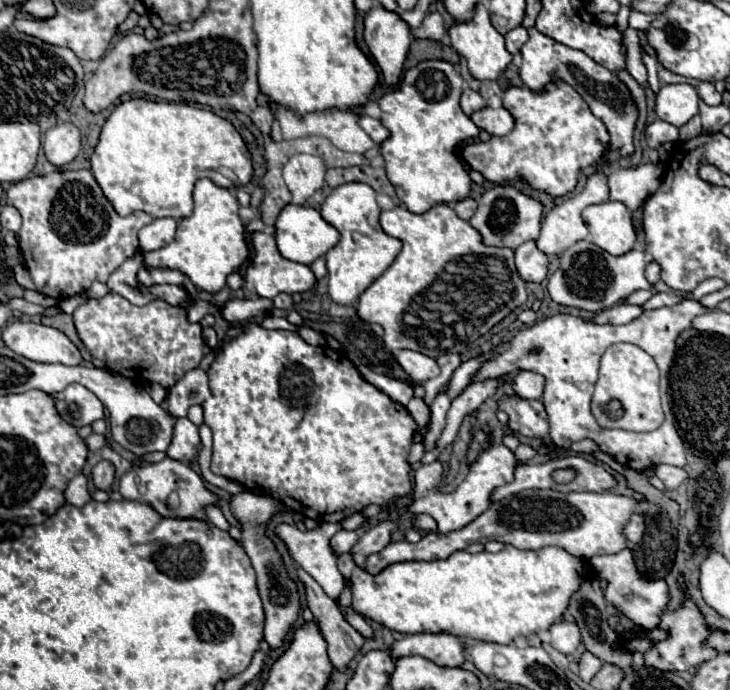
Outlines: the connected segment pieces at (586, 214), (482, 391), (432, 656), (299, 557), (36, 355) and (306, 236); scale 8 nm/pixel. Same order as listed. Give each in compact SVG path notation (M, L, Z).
M605 201L583 211L583 221L591 233L591 243L619 257L635 247L631 211L619 201Z
M505 375L471 383L471 385L451 403L451 409L449 409L449 413L447 413L447 425L445 425L445 429L443 429L443 433L441 433L441 439L437 441L437 447L435 447L431 453L425 453L425 457L421 459L421 463L431 463L431 461L437 459L439 451L457 437L457 431L459 431L459 425L461 425L463 417L469 415L469 413L473 413L487 397L495 395L497 389L501 387L503 379L505 379Z
M415 633L395 641L393 655L421 655L441 667L461 667L465 663L465 641L451 633Z
M281 523L275 527L275 535L285 543L287 551L291 553L291 557L295 559L295 563L299 563L327 593L327 597L337 599L345 587L345 579L337 569L337 555L331 551L329 547L329 539L341 529L341 523L323 523L319 529L315 531L301 531L295 525L289 523Z
M15 321L3 329L3 341L15 353L41 363L79 365L81 351L69 341L67 335L41 323Z
M287 205L277 223L277 233L275 233L275 239L277 239L277 247L279 247L279 253L285 257L285 259L291 259L295 263L303 263L303 265L311 265L315 259L323 257L331 247L335 247L339 243L339 231L325 223L323 217L319 215L317 209L313 207L301 207L301 205Z

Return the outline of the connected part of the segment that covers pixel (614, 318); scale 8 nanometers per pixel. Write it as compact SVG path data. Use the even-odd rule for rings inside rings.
M617 303L615 307L609 307L605 311L599 311L595 317L589 317L589 323L611 323L611 325L621 325L621 323L629 323L631 319L639 317L643 311L639 305L625 305L625 303Z

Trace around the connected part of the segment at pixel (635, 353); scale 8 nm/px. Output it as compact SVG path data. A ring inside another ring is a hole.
M629 343L611 345L599 365L599 379L595 383L595 393L591 401L591 409L601 427L619 427L627 431L653 431L663 423L663 409L659 401L659 369L651 355L647 355L641 347ZM609 401L619 401L623 415L611 419L605 411Z

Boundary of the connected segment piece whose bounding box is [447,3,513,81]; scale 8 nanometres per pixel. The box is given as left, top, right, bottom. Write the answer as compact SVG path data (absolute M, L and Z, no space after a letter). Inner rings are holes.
M477 3L475 5L475 11L473 11L473 17L471 21L455 21L449 31L449 41L451 41L451 47L461 55L465 57L467 65L469 65L469 71L475 79L479 81L485 81L485 79L495 79L499 73L503 73L507 69L507 65L511 63L511 53L507 53L505 49L505 39L501 33L495 31L495 27L491 25L491 19L489 19L489 11L483 3Z

